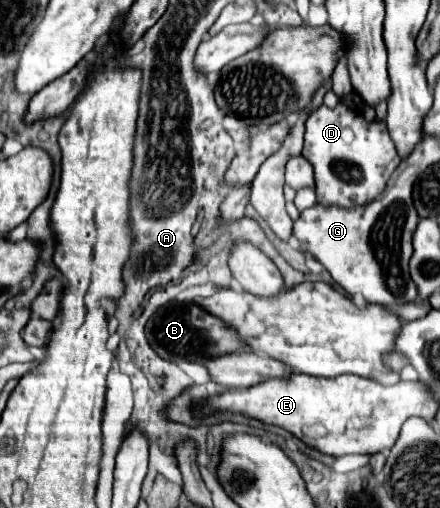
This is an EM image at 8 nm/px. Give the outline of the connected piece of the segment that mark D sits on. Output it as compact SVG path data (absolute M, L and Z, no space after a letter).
M342 102L336 108L322 104L310 114L306 120L302 156L314 168L316 194L320 198L320 204L338 204L342 208L362 206L374 200L386 186L390 174L400 164L400 156L388 134L386 122L368 122L362 116L356 116Z

